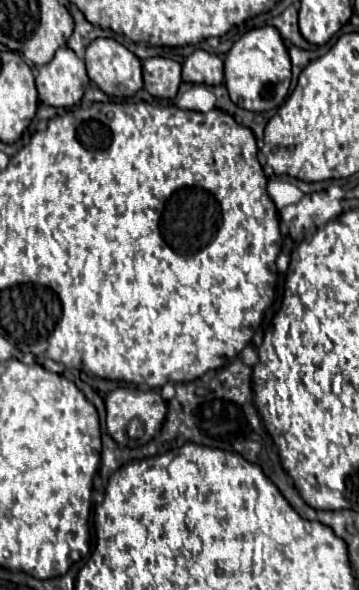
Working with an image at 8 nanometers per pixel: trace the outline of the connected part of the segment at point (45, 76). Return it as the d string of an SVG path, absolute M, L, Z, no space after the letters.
M62 46L48 64L38 68L38 100L46 106L74 106L80 102L86 82L88 76L84 62L74 54L72 48Z

